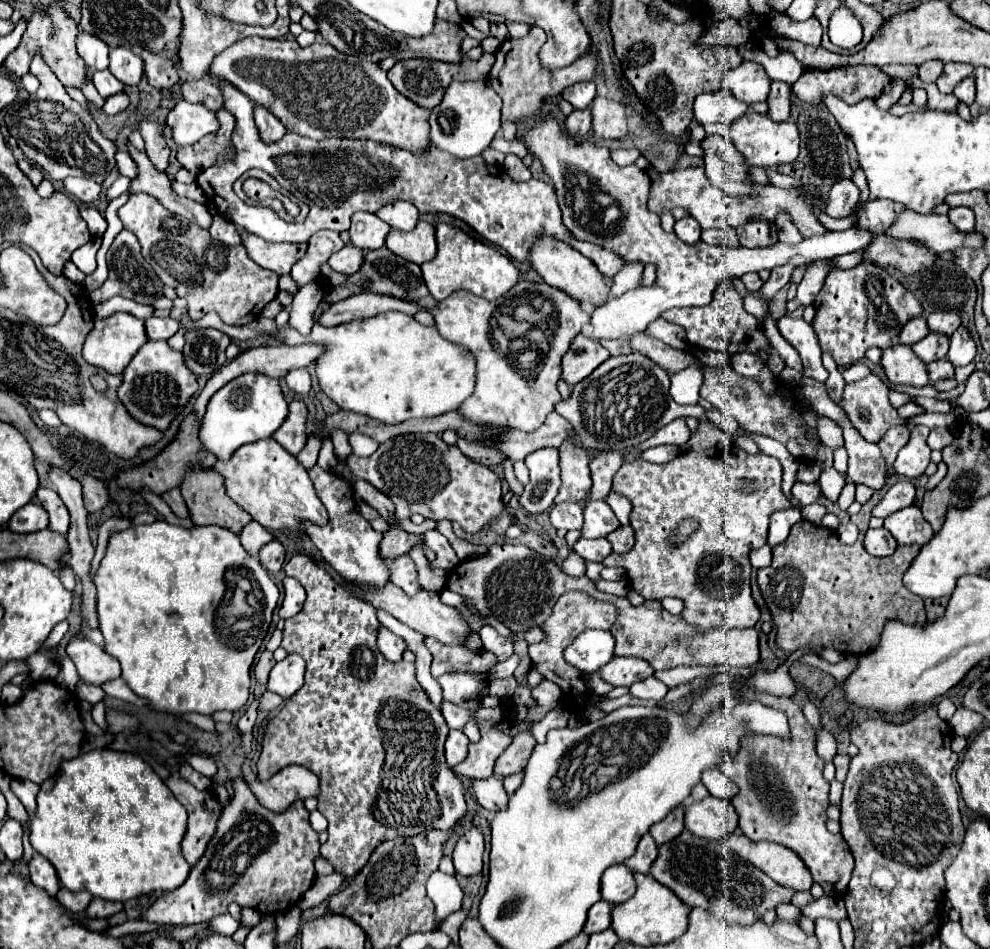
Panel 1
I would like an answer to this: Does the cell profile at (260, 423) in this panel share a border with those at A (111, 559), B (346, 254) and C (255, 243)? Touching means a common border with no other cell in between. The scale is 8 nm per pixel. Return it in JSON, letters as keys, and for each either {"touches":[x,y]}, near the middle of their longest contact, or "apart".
{"A":"apart","B":"apart","C":"apart"}

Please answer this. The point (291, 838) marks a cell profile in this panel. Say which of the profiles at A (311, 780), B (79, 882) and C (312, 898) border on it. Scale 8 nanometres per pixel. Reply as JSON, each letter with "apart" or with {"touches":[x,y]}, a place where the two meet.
{"A":{"touches":[266,807]},"B":{"touches":[181,883]},"C":{"touches":[307,889]}}

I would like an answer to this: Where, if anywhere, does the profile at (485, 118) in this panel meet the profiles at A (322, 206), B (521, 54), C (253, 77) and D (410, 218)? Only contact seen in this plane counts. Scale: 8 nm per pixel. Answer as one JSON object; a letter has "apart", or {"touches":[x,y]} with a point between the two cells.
{"A":{"touches":[451,153]},"B":{"touches":[499,97]},"C":{"touches":[429,126]},"D":"apart"}

